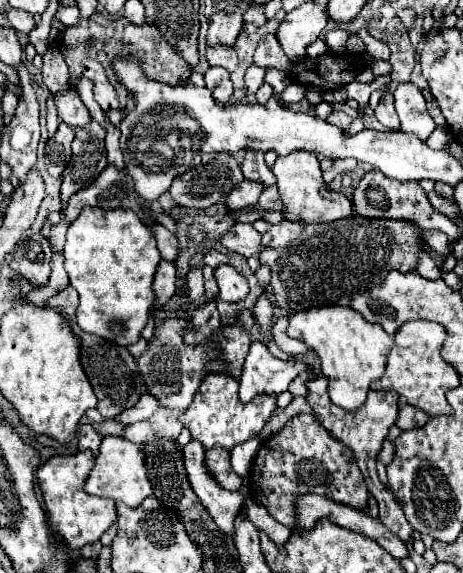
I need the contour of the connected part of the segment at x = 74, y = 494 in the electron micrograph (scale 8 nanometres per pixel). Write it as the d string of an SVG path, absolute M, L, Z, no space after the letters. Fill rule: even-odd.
M85 450L73 456L53 456L37 470L37 478L39 478L41 492L43 492L43 502L49 514L51 528L67 544L69 550L79 550L85 544L97 542L101 534L107 528L111 528L117 520L115 502L107 498L95 498L83 490L87 474L93 468L93 462L95 458L91 450Z

